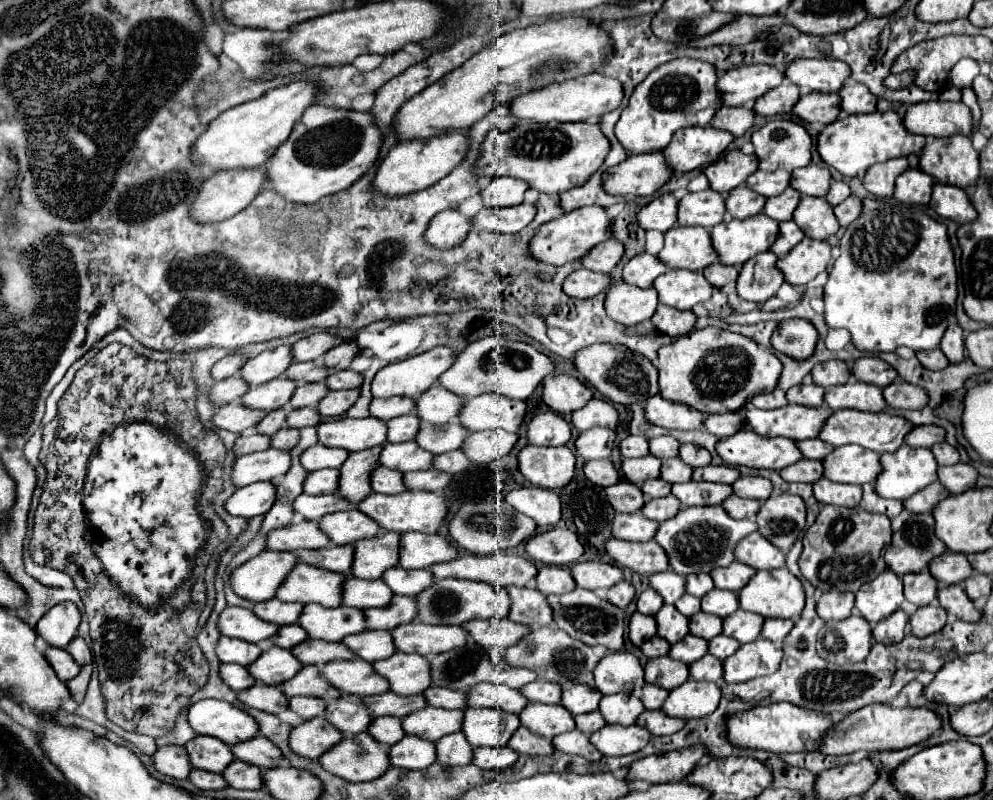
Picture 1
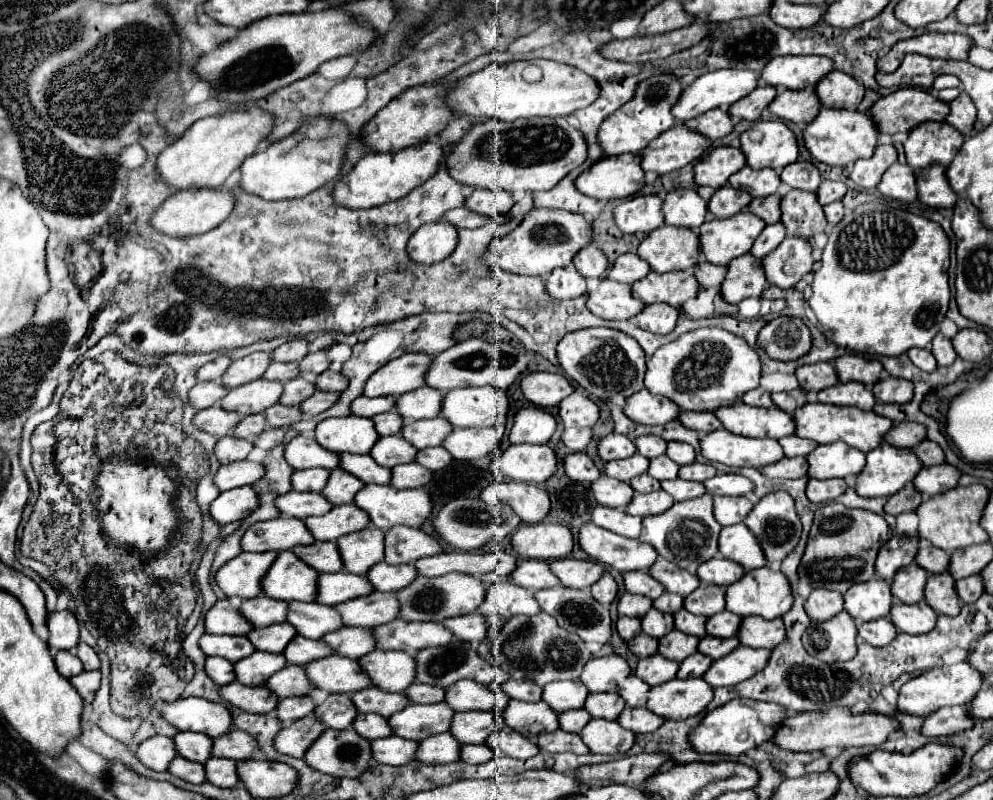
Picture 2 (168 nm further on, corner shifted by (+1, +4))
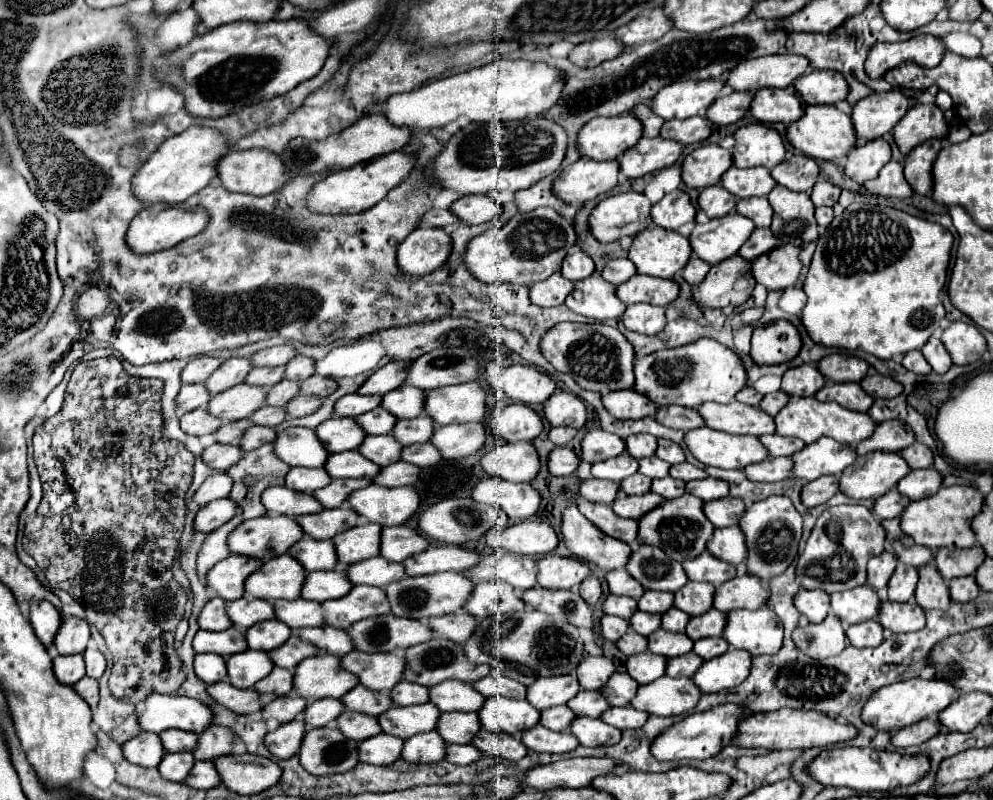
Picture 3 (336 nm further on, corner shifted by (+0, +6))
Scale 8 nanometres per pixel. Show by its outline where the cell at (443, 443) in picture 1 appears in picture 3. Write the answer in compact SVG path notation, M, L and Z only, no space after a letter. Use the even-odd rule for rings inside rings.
M427 414L419 416L419 418L411 418L411 420L397 420L397 424L393 428L393 436L403 446L429 442L433 432L435 432L435 422L431 422L431 418L427 418Z

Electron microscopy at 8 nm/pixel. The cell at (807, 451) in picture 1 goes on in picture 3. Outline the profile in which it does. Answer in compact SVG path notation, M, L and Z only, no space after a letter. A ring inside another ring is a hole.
M779 434L759 436L759 440L769 450L771 456L793 456L795 452L803 450L803 446L805 446L805 442L799 438L785 438Z

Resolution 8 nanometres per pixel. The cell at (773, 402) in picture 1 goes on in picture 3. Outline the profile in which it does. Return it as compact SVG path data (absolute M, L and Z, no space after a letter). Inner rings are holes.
M745 386L739 394L737 394L737 400L743 402L743 404L751 404L751 406L757 406L761 400L763 400L763 394L757 392L755 388L751 386Z

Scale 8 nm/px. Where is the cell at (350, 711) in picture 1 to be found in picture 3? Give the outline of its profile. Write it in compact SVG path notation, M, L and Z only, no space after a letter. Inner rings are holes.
M325 698L325 700L315 700L313 704L309 704L303 712L303 720L307 730L319 726L319 724L329 724L335 722L339 718L339 714L345 710L345 706L335 700L335 698Z

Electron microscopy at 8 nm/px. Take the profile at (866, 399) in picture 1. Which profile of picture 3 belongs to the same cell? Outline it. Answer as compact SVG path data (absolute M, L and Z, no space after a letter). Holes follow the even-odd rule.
M855 382L845 384L825 384L817 394L817 400L821 402L837 402L843 408L855 410L855 412L867 412L873 404L873 398Z

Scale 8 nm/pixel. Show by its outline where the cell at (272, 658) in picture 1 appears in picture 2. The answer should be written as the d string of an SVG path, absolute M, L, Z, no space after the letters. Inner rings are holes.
M256 650L252 656L242 658L234 664L236 682L244 686L264 686L266 680L282 666L286 666L284 654L268 654Z

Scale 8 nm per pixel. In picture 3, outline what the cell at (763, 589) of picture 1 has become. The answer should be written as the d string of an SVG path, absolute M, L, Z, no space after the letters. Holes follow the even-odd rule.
M751 574L735 576L733 580L727 580L723 586L717 588L713 608L721 612L731 610L759 610L767 606L767 590L769 584L761 578L751 578Z

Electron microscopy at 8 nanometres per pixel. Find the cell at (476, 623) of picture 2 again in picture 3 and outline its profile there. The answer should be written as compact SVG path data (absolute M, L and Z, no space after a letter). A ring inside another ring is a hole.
M455 612L455 614L447 614L447 616L429 618L427 624L431 626L431 630L435 634L451 638L453 642L465 644L471 638L471 634L475 632L479 620L467 612Z

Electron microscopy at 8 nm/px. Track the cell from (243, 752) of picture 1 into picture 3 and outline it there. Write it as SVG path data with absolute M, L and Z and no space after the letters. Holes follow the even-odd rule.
M209 726L205 732L199 734L199 744L193 752L195 760L213 760L219 756L233 754L233 742L235 742L235 732L229 730L227 726Z

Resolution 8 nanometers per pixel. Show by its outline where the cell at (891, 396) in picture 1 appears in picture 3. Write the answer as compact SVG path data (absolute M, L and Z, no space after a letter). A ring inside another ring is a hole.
M881 374L865 376L861 380L861 386L873 398L897 398L897 394L903 392L903 384L899 384L891 376L881 376Z

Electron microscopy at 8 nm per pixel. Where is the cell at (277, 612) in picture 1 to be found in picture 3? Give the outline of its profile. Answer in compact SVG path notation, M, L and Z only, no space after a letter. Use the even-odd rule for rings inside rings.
M239 598L233 602L227 602L227 614L237 626L253 626L263 620L275 618L275 608L267 600L249 600L249 598Z

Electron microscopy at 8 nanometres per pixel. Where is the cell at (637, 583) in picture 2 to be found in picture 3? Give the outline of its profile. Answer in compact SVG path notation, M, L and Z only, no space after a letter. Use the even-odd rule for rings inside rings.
M625 568L607 572L607 584L611 594L617 594L617 596L631 596L637 600L645 594L643 586L639 586L639 582L635 582L635 578L631 578L631 574L627 574Z

